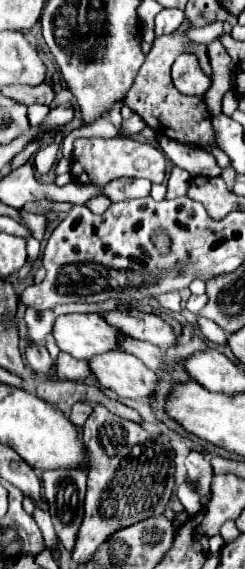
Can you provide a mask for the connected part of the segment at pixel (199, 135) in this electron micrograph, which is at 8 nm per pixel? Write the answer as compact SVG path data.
M183 22L183 26L177 32L155 38L151 50L145 56L145 64L141 66L141 70L135 78L135 84L126 94L124 104L129 106L135 114L139 114L145 120L145 124L149 128L153 128L157 134L163 134L163 136L177 140L181 144L189 144L189 146L197 146L197 148L209 148L209 146L217 146L217 144L215 144L215 130L211 126L211 114L209 114L209 108L205 104L205 96L185 96L171 82L171 64L175 62L177 50L181 52L181 48L199 56L201 69L204 69L205 74L211 76L211 64L209 64L206 45L185 44L183 46L181 44L177 48L177 42L189 42L185 38L185 32L189 28L191 26L187 22Z

